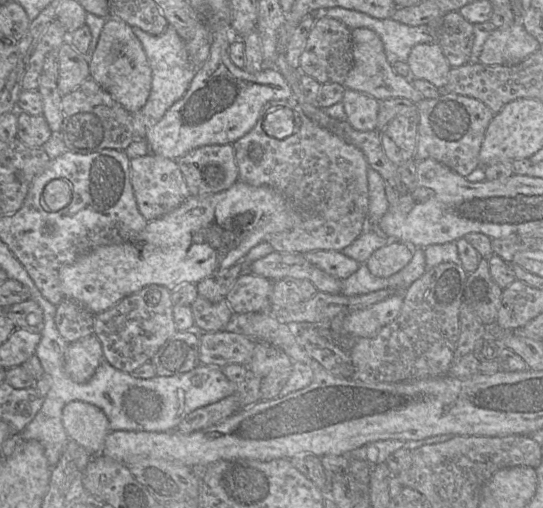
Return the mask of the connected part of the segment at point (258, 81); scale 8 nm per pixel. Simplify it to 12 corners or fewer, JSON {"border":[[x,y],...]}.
{"border":[[232,29],[183,98],[148,133],[149,154],[178,160],[233,144],[266,103],[293,97],[276,68],[229,56]]}

